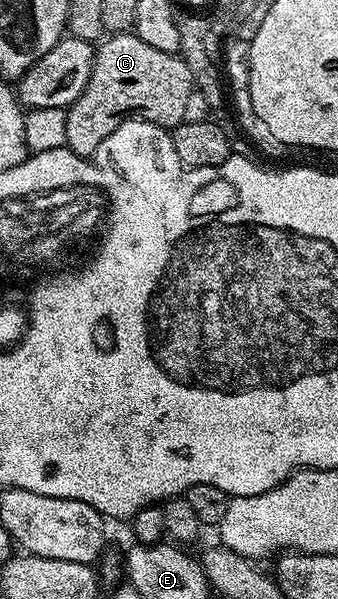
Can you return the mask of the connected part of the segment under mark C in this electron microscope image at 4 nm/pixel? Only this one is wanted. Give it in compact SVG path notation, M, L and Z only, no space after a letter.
M135 32L118 33L99 42L92 59L92 74L78 99L66 109L66 148L79 157L91 158L115 129L135 115L141 121L153 121L163 129L173 130L185 121L186 105L194 88L193 66L183 56L160 51L142 43Z

